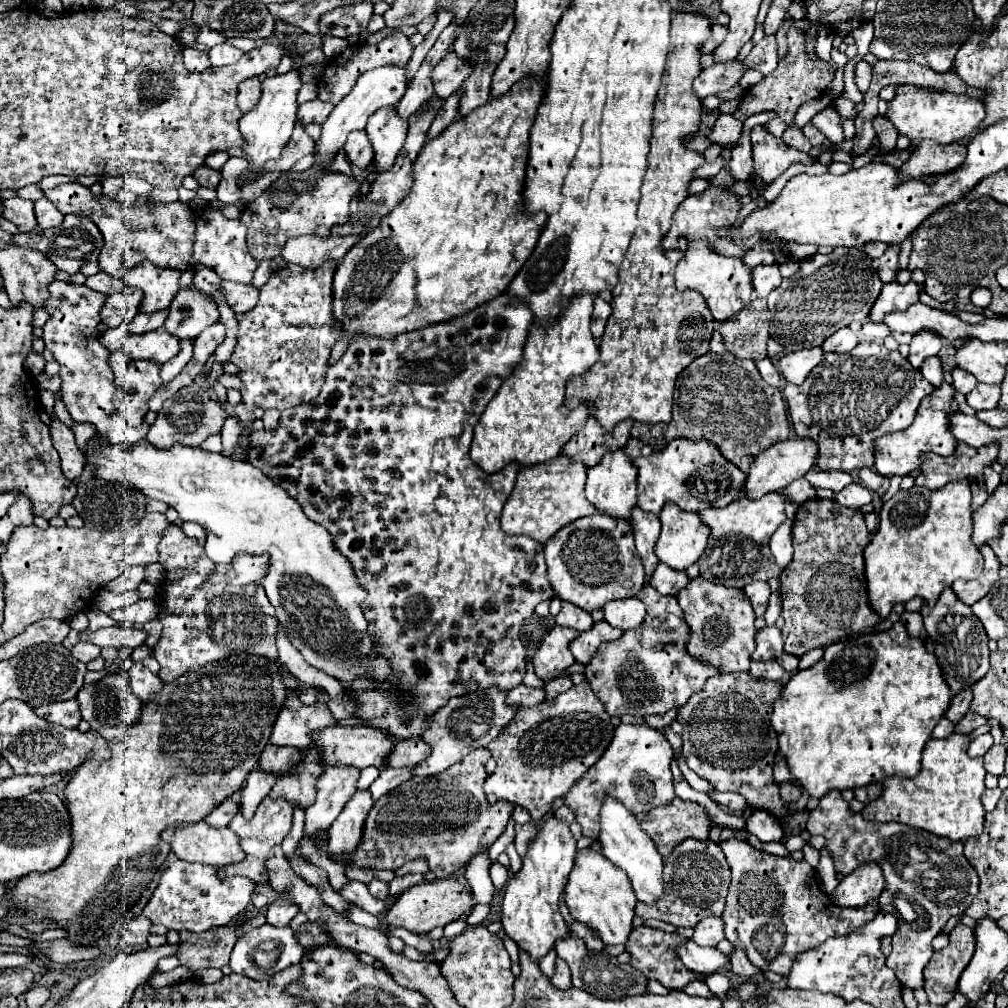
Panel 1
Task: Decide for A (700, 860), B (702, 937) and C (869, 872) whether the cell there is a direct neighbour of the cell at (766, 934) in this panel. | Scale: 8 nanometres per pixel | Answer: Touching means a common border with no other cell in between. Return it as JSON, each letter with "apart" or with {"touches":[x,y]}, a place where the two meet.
{"A":{"touches":[730,876]},"B":{"touches":[723,926]},"C":{"touches":[850,907]}}

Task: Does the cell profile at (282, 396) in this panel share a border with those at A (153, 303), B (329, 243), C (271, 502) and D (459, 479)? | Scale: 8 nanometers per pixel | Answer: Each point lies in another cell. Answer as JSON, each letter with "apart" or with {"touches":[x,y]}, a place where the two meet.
{"A":"apart","B":{"touches":[315,267]},"C":"apart","D":{"touches":[314,398]}}

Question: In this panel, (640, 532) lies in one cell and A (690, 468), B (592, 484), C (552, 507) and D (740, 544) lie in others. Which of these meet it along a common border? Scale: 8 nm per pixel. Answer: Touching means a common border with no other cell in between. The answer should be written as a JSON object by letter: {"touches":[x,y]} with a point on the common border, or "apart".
{"A":{"touches":[646,510]},"B":{"touches":[631,511]},"C":"apart","D":"apart"}

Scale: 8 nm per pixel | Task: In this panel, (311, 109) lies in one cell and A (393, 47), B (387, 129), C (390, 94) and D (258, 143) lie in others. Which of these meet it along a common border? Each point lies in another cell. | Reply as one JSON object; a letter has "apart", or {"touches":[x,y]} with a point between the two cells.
{"A":{"touches":[325,101]},"B":"apart","C":{"touches":[327,115]},"D":{"touches":[296,113]}}

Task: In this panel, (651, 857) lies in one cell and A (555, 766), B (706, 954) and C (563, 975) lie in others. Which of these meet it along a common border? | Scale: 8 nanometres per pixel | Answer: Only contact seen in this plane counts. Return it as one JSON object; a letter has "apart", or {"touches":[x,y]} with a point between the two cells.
{"A":"apart","B":"apart","C":"apart"}

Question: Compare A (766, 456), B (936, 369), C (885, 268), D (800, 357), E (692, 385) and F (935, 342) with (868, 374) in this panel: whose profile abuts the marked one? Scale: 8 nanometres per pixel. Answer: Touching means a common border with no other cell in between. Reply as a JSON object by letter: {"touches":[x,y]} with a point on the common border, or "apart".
{"A":{"touches":[814,441]},"B":{"touches":[926,379]},"C":"apart","D":{"touches":[808,374]},"E":{"touches":[787,411]},"F":{"touches":[912,364]}}

